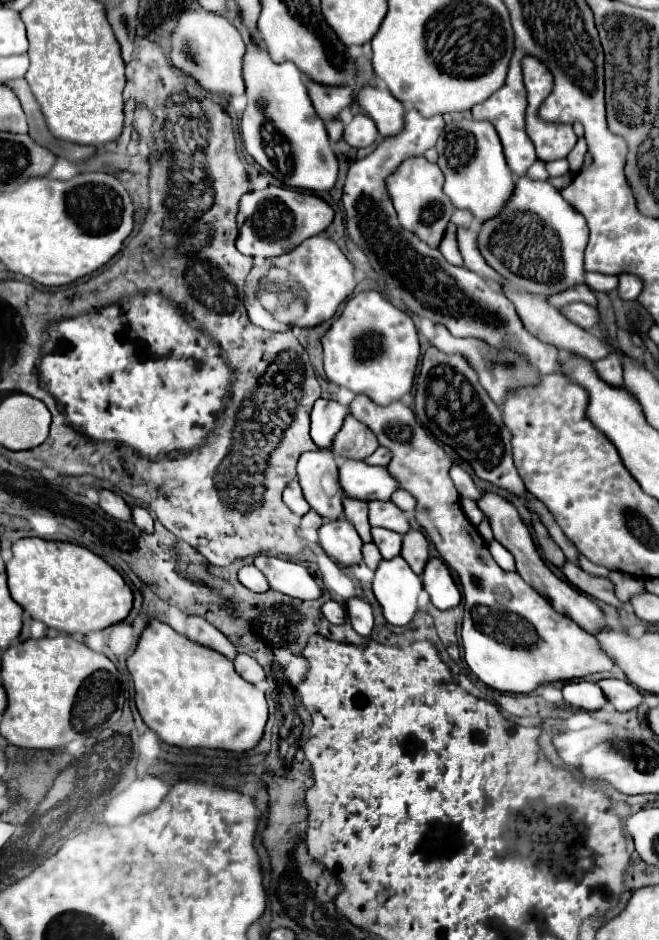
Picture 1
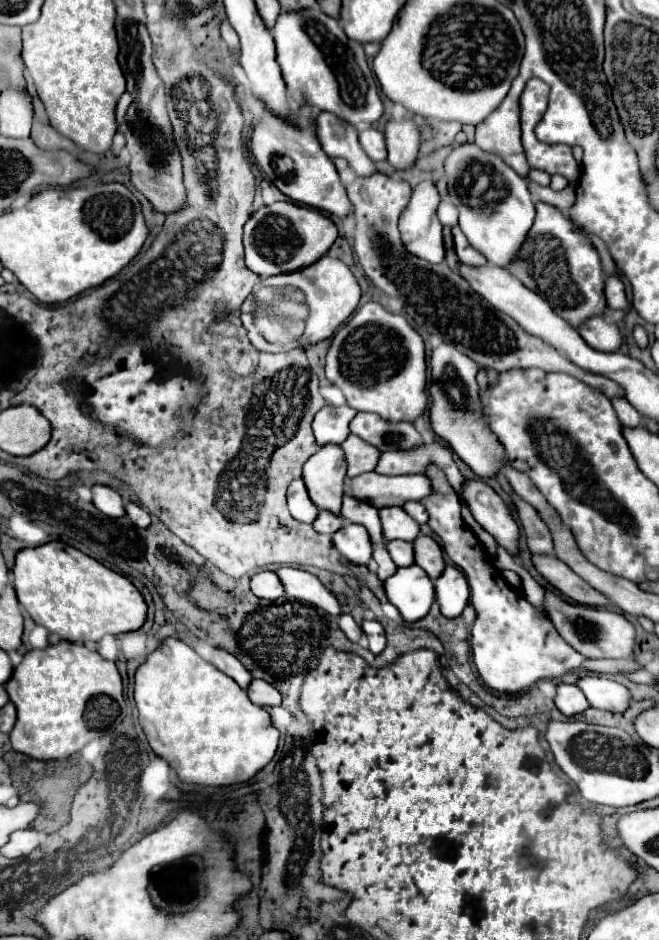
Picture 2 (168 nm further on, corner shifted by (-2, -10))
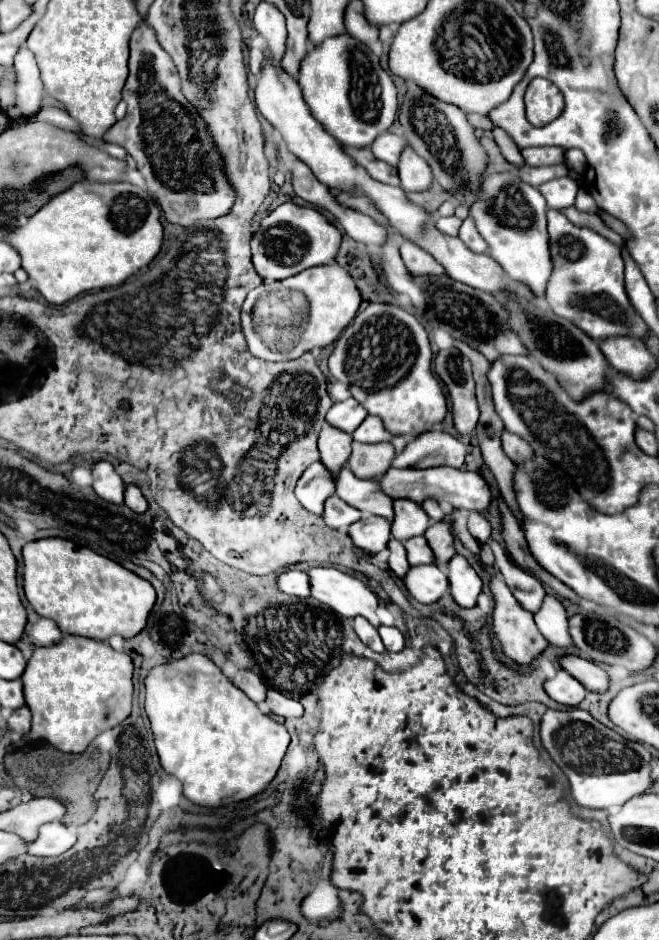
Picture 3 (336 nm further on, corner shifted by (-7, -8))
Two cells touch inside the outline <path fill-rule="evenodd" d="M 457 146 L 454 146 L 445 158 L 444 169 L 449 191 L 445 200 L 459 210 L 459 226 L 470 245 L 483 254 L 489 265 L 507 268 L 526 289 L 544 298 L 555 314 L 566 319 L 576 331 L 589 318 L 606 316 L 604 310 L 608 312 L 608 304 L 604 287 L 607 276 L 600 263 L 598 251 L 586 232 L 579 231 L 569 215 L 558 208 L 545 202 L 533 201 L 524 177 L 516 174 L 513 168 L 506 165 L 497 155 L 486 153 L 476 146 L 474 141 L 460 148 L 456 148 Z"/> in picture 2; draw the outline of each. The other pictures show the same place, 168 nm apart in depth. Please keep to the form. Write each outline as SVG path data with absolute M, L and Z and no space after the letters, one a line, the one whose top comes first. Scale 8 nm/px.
M474 141L460 148L456 148L457 146L454 146L445 158L444 169L449 191L445 200L459 210L459 226L470 245L483 254L489 265L507 268L514 262L519 247L523 246L535 219L535 201L527 188L527 181L497 155L486 153L481 147L476 146Z
M535 201L535 209L533 226L507 269L526 289L544 298L555 314L566 319L577 331L589 318L606 316L604 310L608 312L608 304L604 287L607 276L597 249L569 215L541 201Z

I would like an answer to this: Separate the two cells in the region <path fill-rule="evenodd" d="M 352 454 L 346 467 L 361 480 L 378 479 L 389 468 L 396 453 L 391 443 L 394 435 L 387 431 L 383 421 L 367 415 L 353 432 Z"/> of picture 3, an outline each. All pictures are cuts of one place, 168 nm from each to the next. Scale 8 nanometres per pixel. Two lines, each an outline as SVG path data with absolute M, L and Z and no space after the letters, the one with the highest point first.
M367 415L361 425L353 432L353 441L361 443L390 442L394 435L387 431L383 421L375 415Z
M390 442L352 443L352 454L346 467L361 480L378 479L389 468L396 453Z

